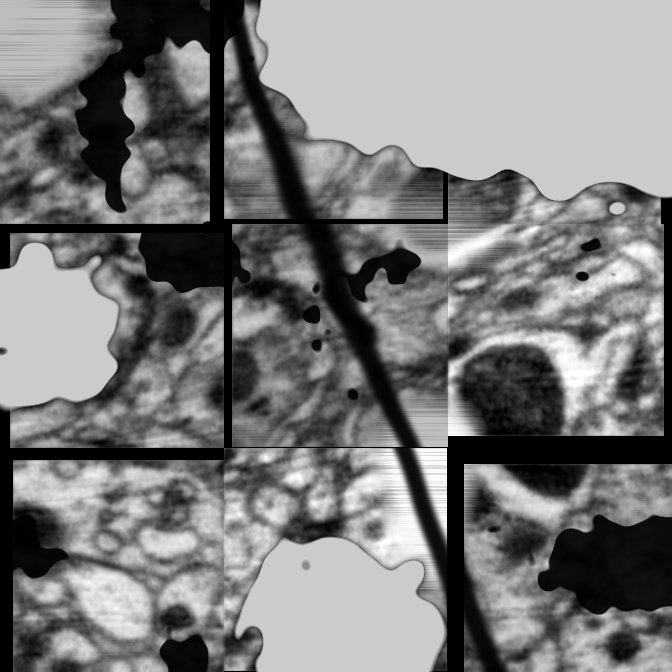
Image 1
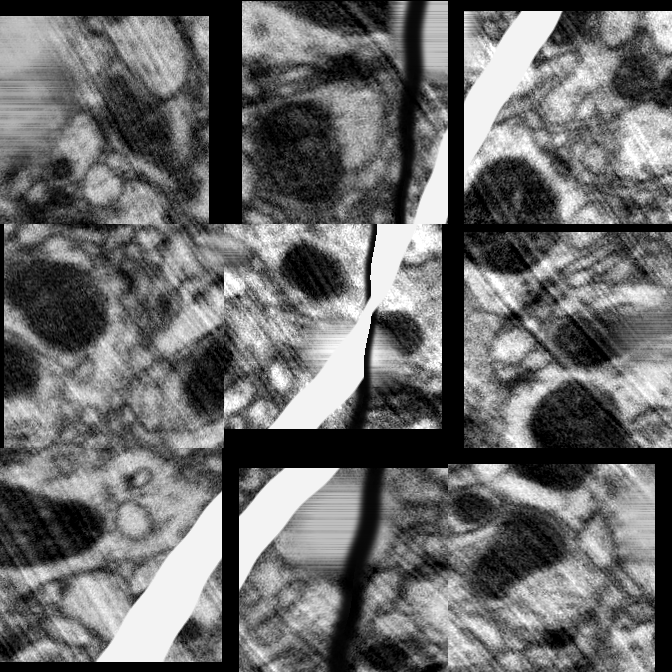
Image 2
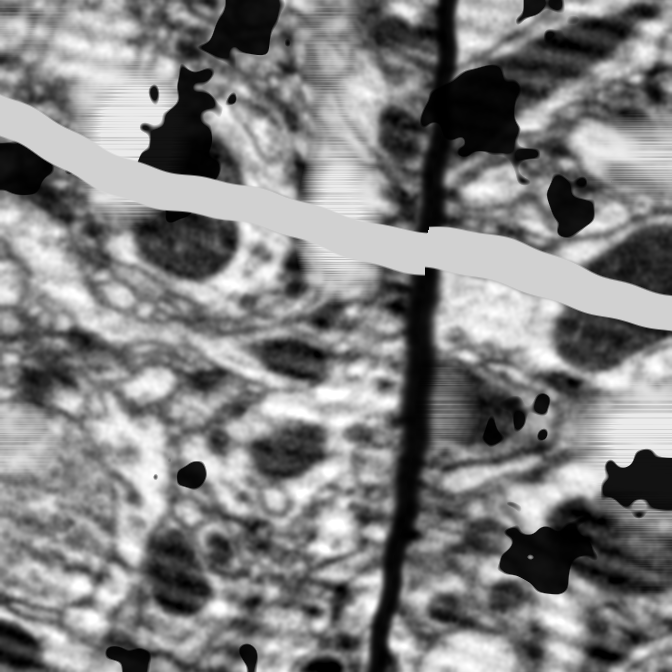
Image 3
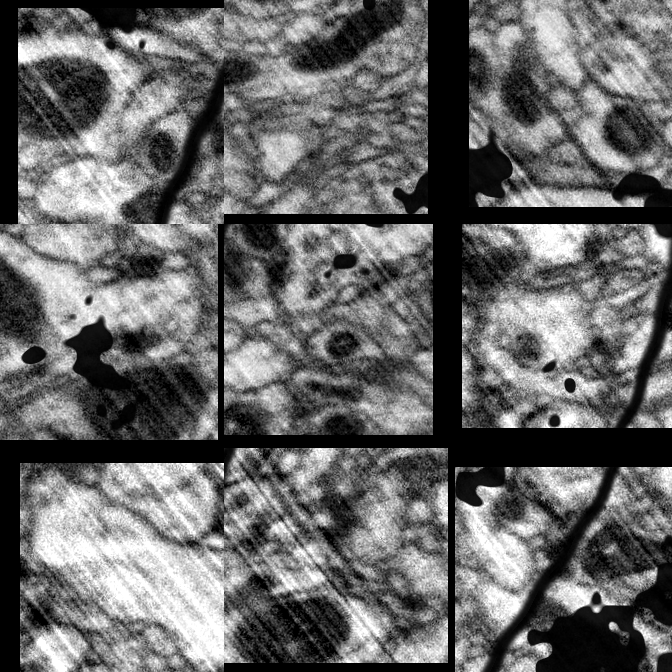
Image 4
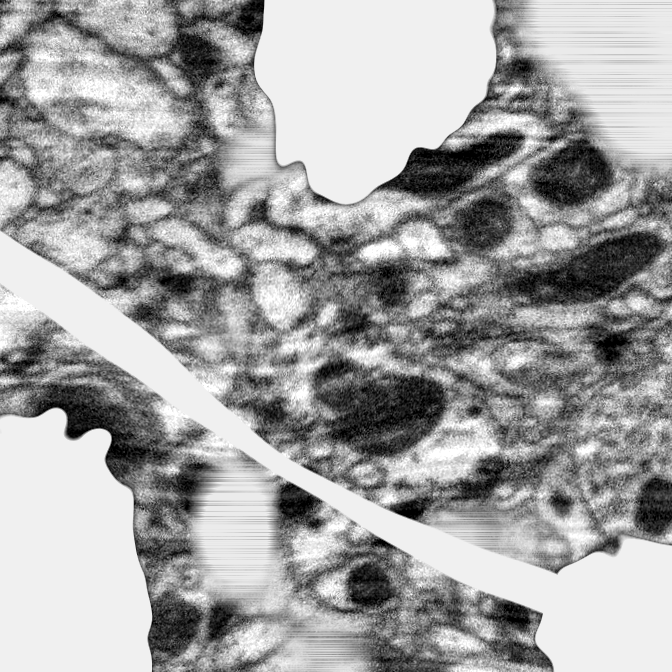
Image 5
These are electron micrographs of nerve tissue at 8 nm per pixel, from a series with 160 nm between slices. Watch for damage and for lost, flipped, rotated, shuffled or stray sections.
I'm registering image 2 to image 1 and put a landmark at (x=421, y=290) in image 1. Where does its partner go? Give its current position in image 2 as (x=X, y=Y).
(x=469, y=305)

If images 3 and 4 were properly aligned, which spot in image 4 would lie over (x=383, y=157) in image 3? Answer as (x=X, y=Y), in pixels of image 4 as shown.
(x=557, y=386)

